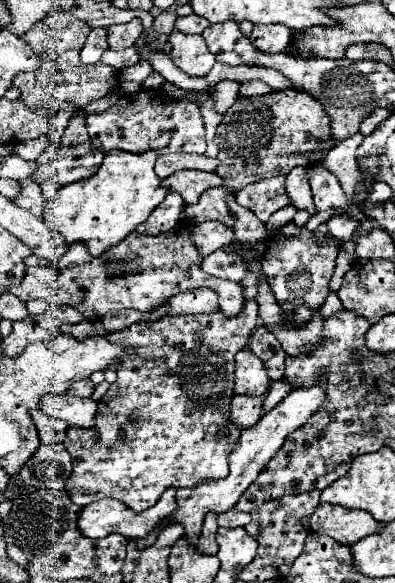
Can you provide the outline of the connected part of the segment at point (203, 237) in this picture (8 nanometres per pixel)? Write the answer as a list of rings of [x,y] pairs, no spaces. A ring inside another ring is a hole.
[[[219,222],[191,224],[189,232],[193,236],[193,244],[197,246],[201,258],[207,258],[211,252],[229,244],[229,240],[233,240],[233,230],[227,228],[225,224],[221,226]]]

